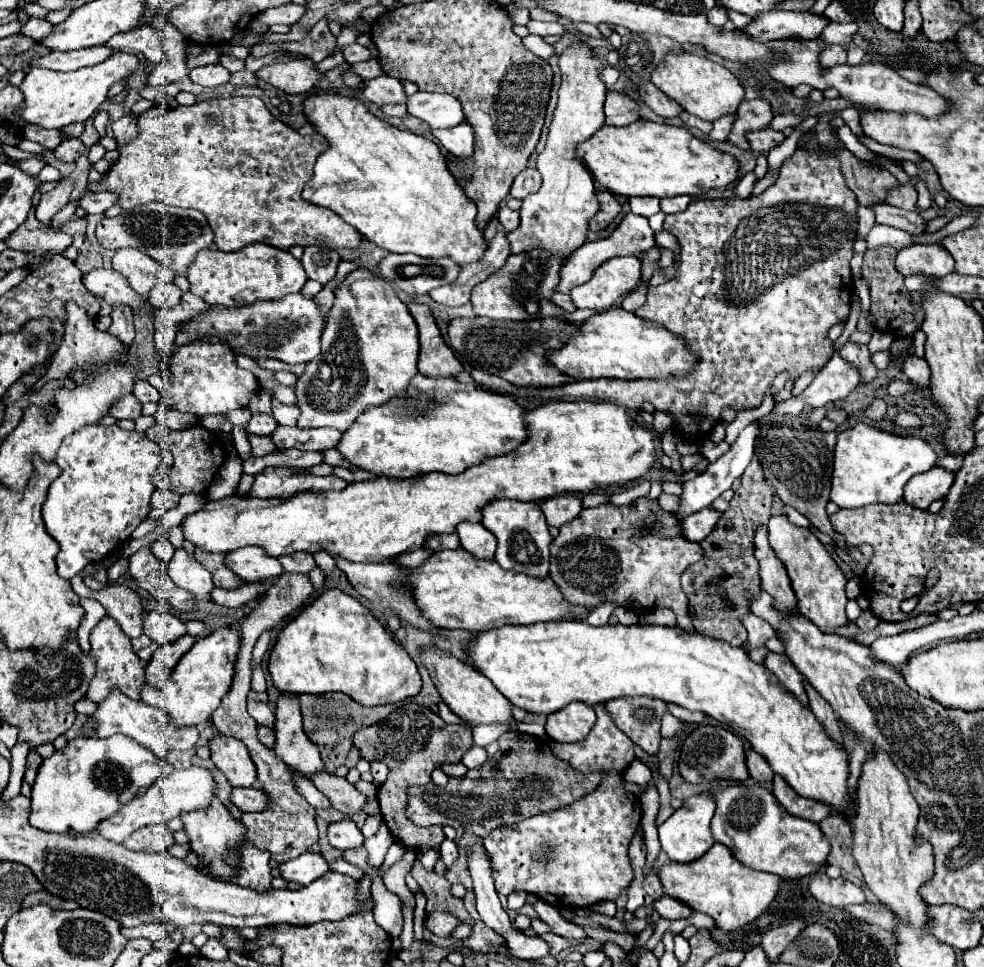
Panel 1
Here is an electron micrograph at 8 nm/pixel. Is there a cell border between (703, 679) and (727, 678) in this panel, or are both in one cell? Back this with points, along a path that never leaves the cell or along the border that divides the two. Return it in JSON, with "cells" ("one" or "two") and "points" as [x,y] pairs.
{"cells":"one","points":[[715,689]]}

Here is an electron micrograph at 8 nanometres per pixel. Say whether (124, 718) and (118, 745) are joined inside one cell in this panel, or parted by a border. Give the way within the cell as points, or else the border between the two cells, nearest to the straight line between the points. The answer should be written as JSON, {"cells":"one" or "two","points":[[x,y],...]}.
{"cells":"two","points":[[82,736],[108,738],[122,734],[132,738],[136,743],[139,743],[142,747],[149,749],[153,754],[165,760]]}

